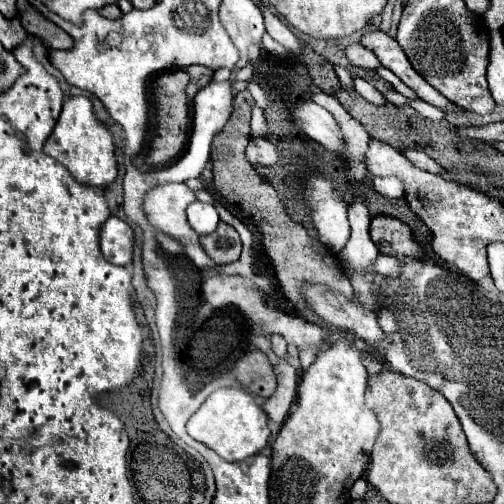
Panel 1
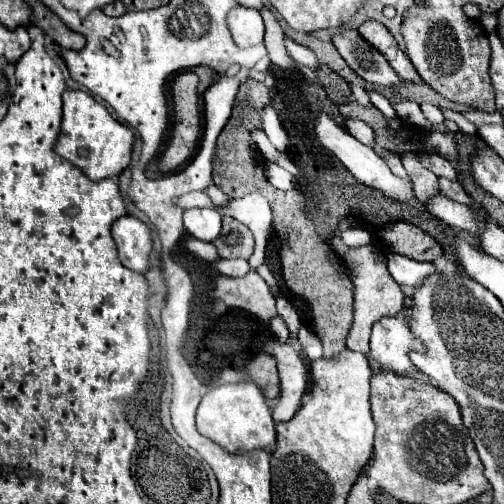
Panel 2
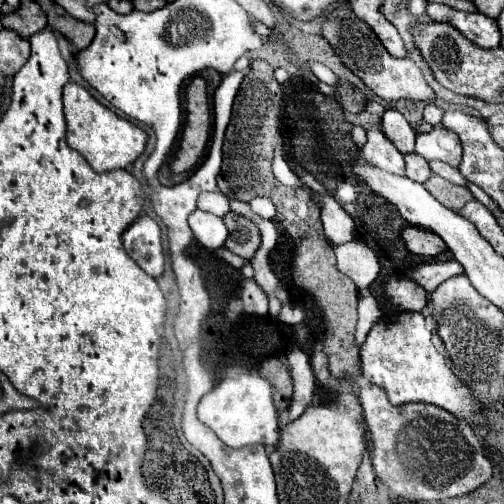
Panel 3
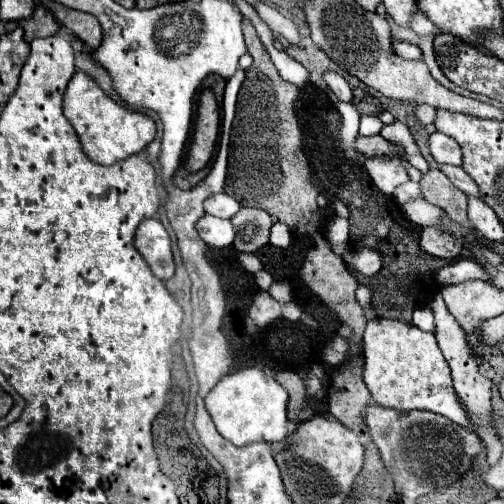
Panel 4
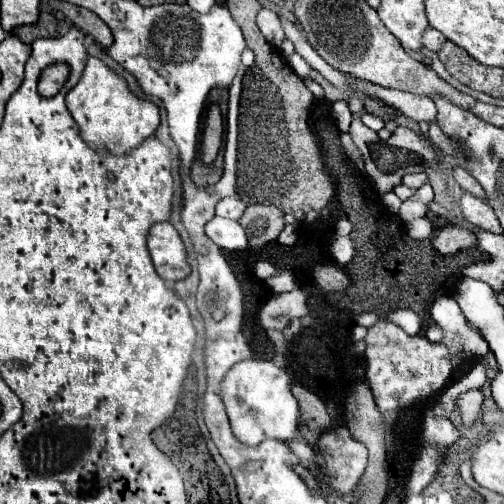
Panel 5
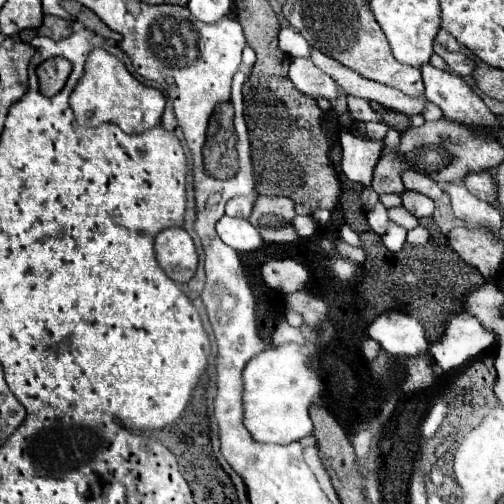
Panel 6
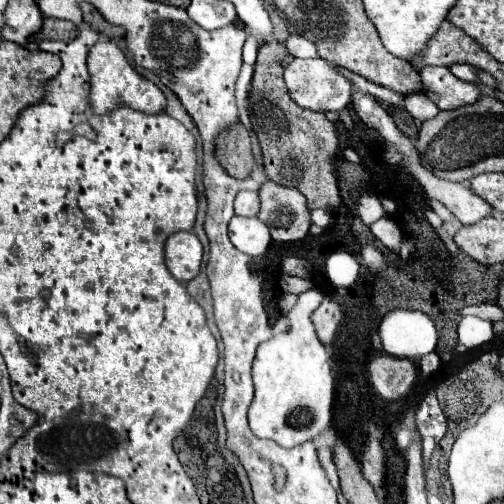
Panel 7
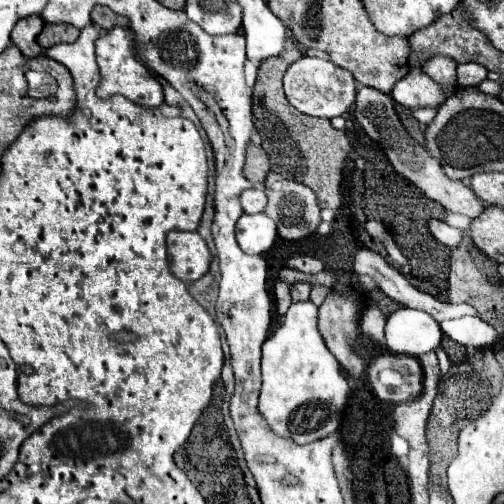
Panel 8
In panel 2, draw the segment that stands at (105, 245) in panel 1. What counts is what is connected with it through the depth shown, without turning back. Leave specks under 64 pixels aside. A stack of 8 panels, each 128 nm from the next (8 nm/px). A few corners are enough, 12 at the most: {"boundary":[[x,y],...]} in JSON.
{"boundary":[[136,216],[112,224],[122,264],[150,270],[152,230]]}

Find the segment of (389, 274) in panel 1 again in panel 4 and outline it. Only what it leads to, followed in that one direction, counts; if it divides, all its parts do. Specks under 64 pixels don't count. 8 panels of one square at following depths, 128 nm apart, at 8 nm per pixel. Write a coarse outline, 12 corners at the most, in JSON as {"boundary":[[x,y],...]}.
{"boundary":[[458,260],[436,272],[440,284],[486,280],[486,268]]}

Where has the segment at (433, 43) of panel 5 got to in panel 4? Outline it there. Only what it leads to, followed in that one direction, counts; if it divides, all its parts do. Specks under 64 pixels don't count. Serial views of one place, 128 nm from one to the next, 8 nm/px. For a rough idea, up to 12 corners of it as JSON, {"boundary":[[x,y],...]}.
{"boundary":[[416,12],[410,28],[418,36],[434,36],[438,34],[428,18],[422,12]]}

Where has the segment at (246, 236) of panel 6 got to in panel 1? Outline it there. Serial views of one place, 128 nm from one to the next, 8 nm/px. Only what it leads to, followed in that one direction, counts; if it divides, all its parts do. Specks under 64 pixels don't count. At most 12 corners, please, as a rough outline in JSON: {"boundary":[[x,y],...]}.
{"boundary":[[194,202],[186,210],[188,224],[200,236],[218,228],[212,204]]}

